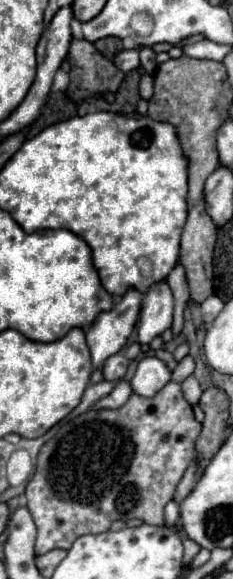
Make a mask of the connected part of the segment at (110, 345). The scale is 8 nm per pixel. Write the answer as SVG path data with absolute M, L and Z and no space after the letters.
M130 287L110 311L100 313L96 321L86 327L86 341L92 353L92 365L96 369L100 369L110 355L118 353L126 345L136 325L140 305L142 293Z

